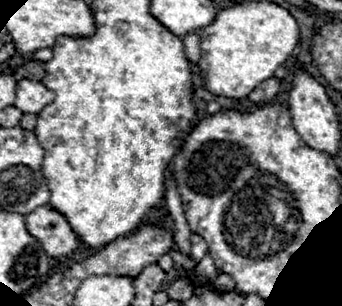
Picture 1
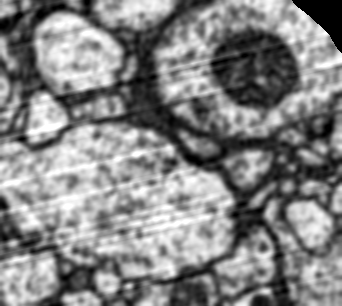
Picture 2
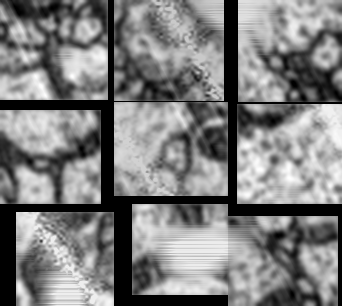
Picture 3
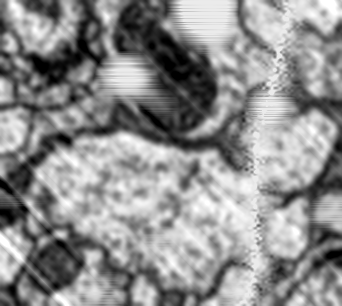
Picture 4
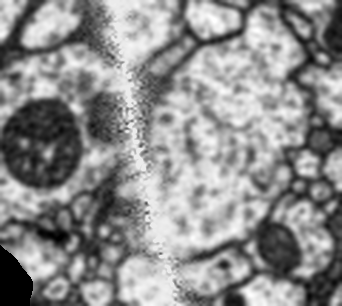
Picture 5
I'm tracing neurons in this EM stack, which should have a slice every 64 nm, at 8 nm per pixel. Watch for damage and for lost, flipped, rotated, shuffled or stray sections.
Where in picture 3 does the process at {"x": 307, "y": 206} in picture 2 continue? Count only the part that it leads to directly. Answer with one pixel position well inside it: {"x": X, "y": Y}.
{"x": 89, "y": 68}

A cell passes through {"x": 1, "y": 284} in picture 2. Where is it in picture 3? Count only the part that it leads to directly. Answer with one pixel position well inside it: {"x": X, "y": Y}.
{"x": 250, "y": 85}

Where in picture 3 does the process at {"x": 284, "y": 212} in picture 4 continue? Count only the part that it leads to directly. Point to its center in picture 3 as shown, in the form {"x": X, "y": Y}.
{"x": 37, "y": 194}

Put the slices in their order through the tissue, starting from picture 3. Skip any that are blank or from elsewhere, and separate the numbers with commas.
3, 4, 1, 5, 2

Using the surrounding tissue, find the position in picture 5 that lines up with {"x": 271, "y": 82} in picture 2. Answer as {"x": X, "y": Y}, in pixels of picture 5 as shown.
{"x": 42, "y": 165}

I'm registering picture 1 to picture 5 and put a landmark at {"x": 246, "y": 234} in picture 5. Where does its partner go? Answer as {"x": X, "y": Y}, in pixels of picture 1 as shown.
{"x": 52, "y": 187}

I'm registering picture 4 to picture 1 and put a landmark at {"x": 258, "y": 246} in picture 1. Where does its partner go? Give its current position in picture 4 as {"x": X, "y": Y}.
{"x": 131, "y": 19}

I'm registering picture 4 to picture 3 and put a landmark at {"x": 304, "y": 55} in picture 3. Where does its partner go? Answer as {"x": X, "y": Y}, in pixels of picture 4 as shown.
{"x": 164, "y": 294}

